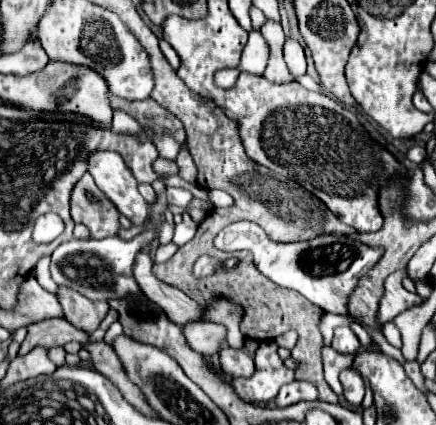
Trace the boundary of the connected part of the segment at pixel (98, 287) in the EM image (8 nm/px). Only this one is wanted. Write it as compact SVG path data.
M156 229L144 231L136 235L130 241L124 241L120 237L106 237L106 239L70 239L56 247L52 253L52 265L50 273L52 279L58 285L70 287L82 295L86 295L92 301L108 301L114 297L126 297L128 293L142 295L142 289L134 281L132 269L134 269L134 257L138 251L142 251L146 245L150 245L156 239Z

